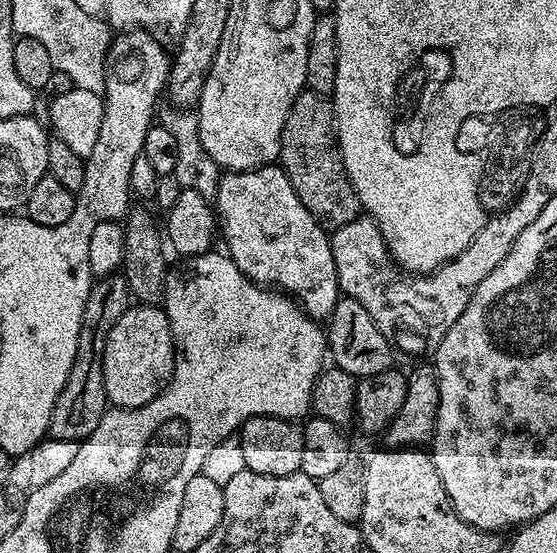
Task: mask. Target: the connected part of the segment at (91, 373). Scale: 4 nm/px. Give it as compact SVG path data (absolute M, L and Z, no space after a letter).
M114 273L98 278L89 290L87 305L83 309L83 321L79 329L79 345L75 353L75 361L71 365L71 373L67 377L67 385L63 385L63 393L59 393L59 401L55 401L55 409L51 417L49 435L54 439L77 443L87 439L105 416L107 400L105 382L103 381L103 353L105 342L119 317L131 305L129 286L125 284L124 274Z

